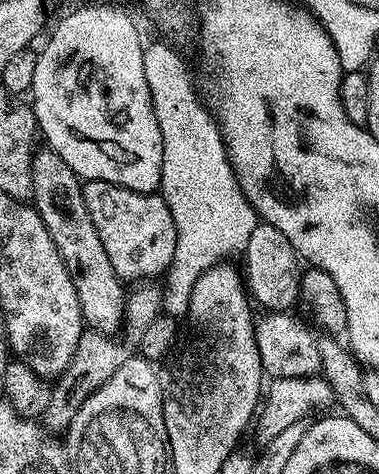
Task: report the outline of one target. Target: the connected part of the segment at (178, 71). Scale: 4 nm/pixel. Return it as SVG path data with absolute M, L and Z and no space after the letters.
M150 43L144 47L143 61L145 82L149 82L149 94L153 102L153 114L157 114L157 126L161 126L161 142L164 143L159 187L164 202L169 206L169 214L173 214L173 226L177 226L177 248L173 250L173 262L165 273L167 284L162 285L162 315L183 318L187 316L189 298L193 294L197 278L201 278L201 274L214 264L244 253L249 236L261 221L237 182L231 163L227 160L227 147L223 145L219 126L215 123L211 109L201 99L196 83L194 86L191 82L186 62L169 45Z

